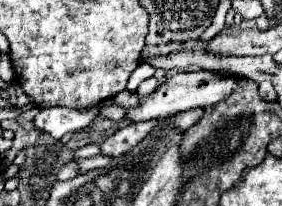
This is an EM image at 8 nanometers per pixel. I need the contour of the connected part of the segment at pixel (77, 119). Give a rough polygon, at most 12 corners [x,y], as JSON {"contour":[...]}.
{"contour":[[47,107],[35,129],[61,139],[87,127],[97,109]]}

